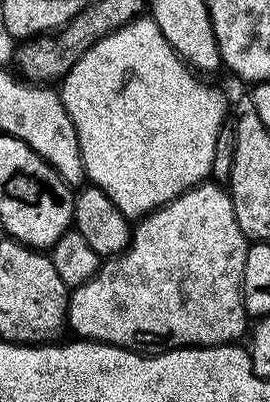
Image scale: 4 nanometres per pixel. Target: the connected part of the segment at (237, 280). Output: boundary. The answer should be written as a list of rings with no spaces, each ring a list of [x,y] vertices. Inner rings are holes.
[[[213,180],[199,182],[190,190],[185,190],[179,198],[171,202],[165,202],[158,210],[137,219],[133,227],[130,243],[125,250],[117,256],[110,256],[98,267],[98,273],[91,276],[88,281],[70,290],[70,303],[66,309],[66,320],[69,329],[75,330],[77,337],[92,342],[106,342],[110,346],[122,346],[126,350],[136,350],[139,354],[153,356],[162,354],[166,350],[179,348],[197,348],[200,346],[224,346],[234,344],[246,330],[246,305],[242,302],[242,281],[244,280],[244,260],[246,259],[246,247],[248,239],[244,232],[240,232],[240,224],[236,224],[236,212],[232,208],[232,200],[229,193],[219,183]]]

